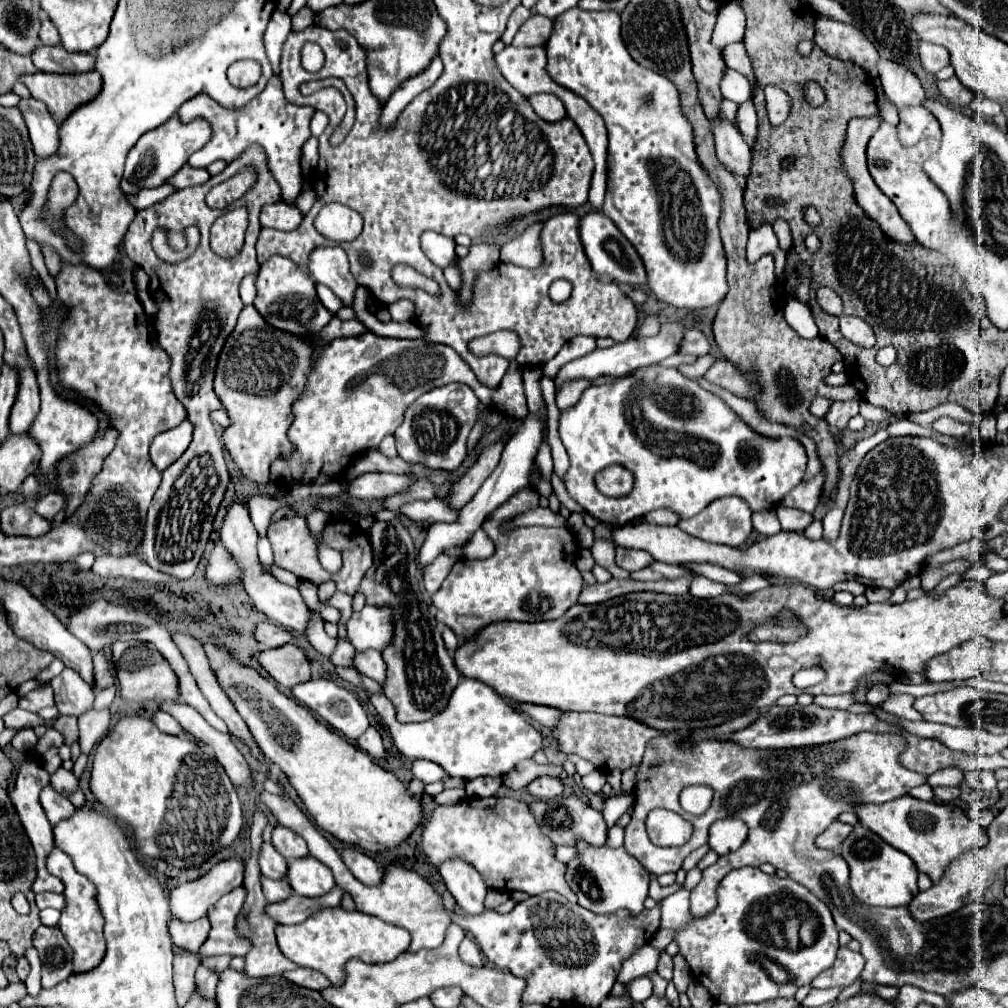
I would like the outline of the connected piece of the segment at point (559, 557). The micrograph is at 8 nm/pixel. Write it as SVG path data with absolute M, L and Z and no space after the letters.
M526 487L516 499L498 507L484 523L484 531L496 545L494 555L482 561L456 561L442 587L432 595L436 619L446 623L460 643L494 621L548 621L576 605L582 591L582 575L566 553L570 533L556 527L514 527L508 533L500 529L502 523L536 505L538 493Z

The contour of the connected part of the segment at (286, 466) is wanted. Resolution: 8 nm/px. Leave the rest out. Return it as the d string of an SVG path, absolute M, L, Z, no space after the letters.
M364 333L364 335L348 337L348 339L334 339L330 345L322 347L318 361L314 365L314 371L308 377L310 385L306 387L304 395L294 403L296 419L288 431L288 437L292 439L296 451L290 459L278 459L270 467L270 471L272 471L270 479L274 483L278 479L284 479L290 483L290 477L292 477L296 481L314 483L314 485L334 481L346 469L346 465L352 461L352 457L356 457L358 453L362 453L366 449L376 449L386 435L392 435L396 431L396 427L402 425L406 409L420 395L424 395L426 391L432 391L440 385L454 383L454 381L468 383L476 391L480 403L486 409L494 409L494 411L506 415L508 419L512 419L512 417L524 419L524 415L528 415L526 397L524 397L524 389L522 389L522 369L514 361L510 363L500 385L496 389L490 389L476 379L472 369L448 345L422 341L422 339L414 339L414 341L386 339L386 337L378 337L374 333Z

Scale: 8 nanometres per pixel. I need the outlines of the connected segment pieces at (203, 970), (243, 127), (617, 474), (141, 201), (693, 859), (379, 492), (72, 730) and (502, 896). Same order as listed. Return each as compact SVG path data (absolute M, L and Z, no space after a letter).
M200 965L198 969L196 969L196 983L198 983L198 987L202 989L202 991L206 991L206 993L214 993L214 989L216 989L216 985L218 985L218 973L216 971L212 971L212 969L208 969L206 965Z
M272 77L266 85L266 89L256 95L246 107L240 111L224 111L214 99L208 99L208 95L196 95L188 99L180 109L178 115L180 119L194 119L196 115L204 117L210 121L214 133L212 139L206 147L196 151L188 163L192 167L208 167L212 161L222 159L226 163L232 163L238 159L252 143L262 145L266 159L268 159L268 169L274 175L274 179L282 187L282 199L284 203L292 205L292 197L298 197L302 191L302 169L300 169L300 157L302 157L302 145L310 139L310 119L314 114L312 107L298 107L292 105L284 99L282 93L282 81L280 77Z
M610 465L602 471L598 471L594 481L596 481L596 487L600 493L612 495L612 497L628 495L632 491L632 485L634 485L632 473L622 465Z
M164 183L162 187L156 187L156 189L146 189L146 191L140 191L136 195L126 195L128 203L134 207L134 209L146 209L146 207L152 207L154 203L162 201L164 197L172 195L176 189L168 183Z
M708 844L703 845L702 847L696 849L691 854L686 857L683 861L682 869L686 872L691 870L692 868L696 867L697 863L702 859L702 857L710 850Z
M364 473L350 481L350 495L356 499L378 499L404 493L414 485L414 479L408 475L392 473Z
M60 715L58 721L54 723L54 727L66 735L66 745L72 745L78 739L78 719L72 715Z
M488 891L488 895L486 895L486 909L496 909L498 905L502 905L506 899L508 899L510 895L506 893L506 891Z

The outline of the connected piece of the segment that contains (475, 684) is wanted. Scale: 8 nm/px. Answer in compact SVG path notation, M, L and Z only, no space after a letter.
M462 679L462 683L452 691L448 705L438 715L410 729L412 731L406 739L400 739L404 737L402 731L392 733L402 755L410 759L432 759L440 763L448 775L466 781L482 775L506 775L542 747L542 737L528 723L526 715L500 697L492 687L474 679Z

